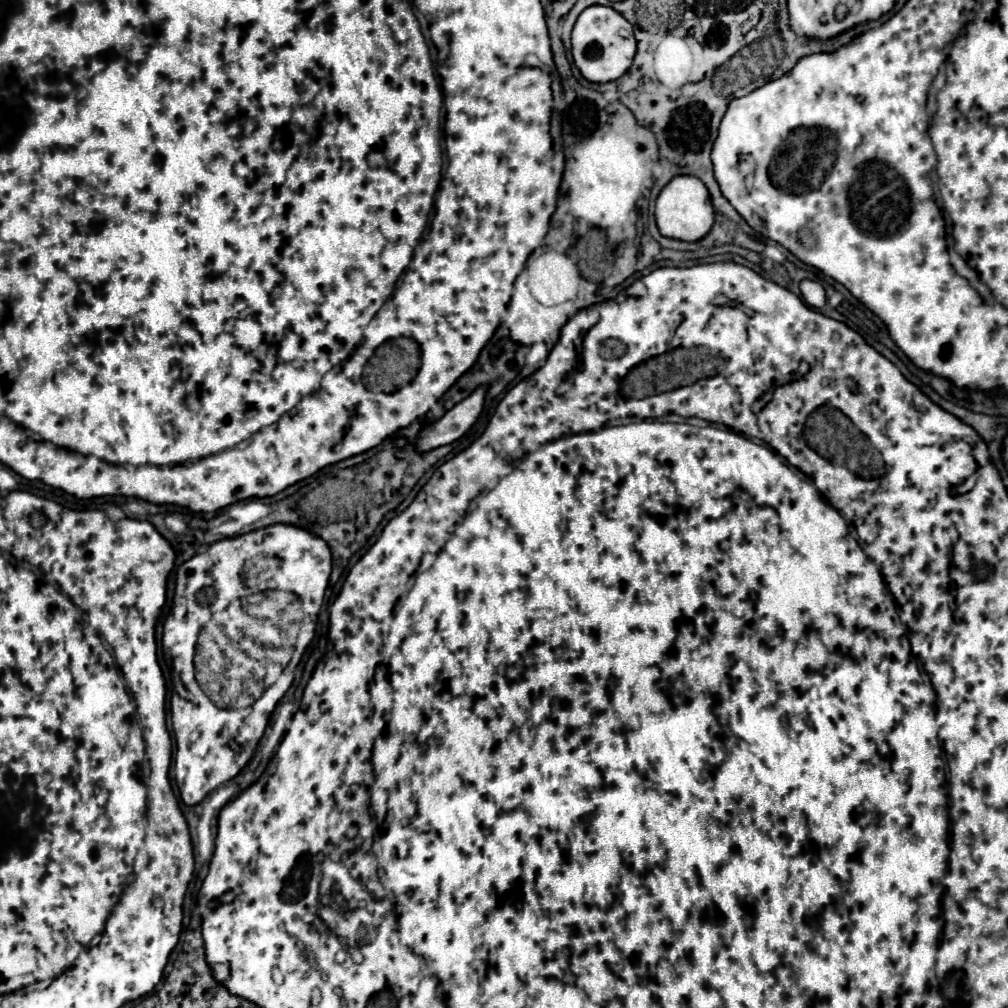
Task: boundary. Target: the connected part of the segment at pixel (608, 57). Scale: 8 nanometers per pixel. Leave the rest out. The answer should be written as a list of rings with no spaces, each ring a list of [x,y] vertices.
[[[588,6],[572,30],[572,56],[588,82],[612,82],[628,72],[636,56],[632,24],[610,6]]]

